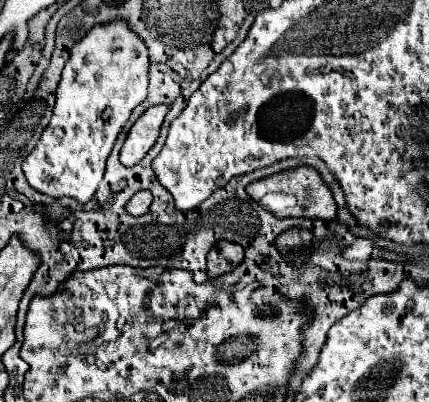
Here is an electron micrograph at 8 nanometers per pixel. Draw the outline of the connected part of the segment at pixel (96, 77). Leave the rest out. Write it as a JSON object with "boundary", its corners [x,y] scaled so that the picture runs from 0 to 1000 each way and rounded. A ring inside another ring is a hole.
{"boundary":[[[289,52],[219,62],[200,92],[168,117],[131,226],[131,261],[117,311],[103,321],[79,376],[51,400],[51,425],[70,465],[117,490],[168,490],[182,495],[182,505],[205,505],[238,450],[242,410],[275,331],[294,311],[308,271],[340,246],[340,216],[345,142],[336,107],[294,67]]]}

